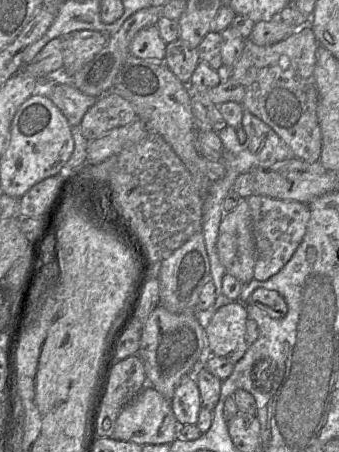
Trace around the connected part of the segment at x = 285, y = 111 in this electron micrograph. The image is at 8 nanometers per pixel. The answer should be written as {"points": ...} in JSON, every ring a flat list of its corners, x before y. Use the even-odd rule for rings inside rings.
{"points":[[310,25,270,46,259,46,247,39,240,59,230,69,223,70,225,78,244,86,243,108,271,127,290,147,295,158,308,163,318,162,322,150,322,133,317,117,318,90,314,76,318,47]]}

